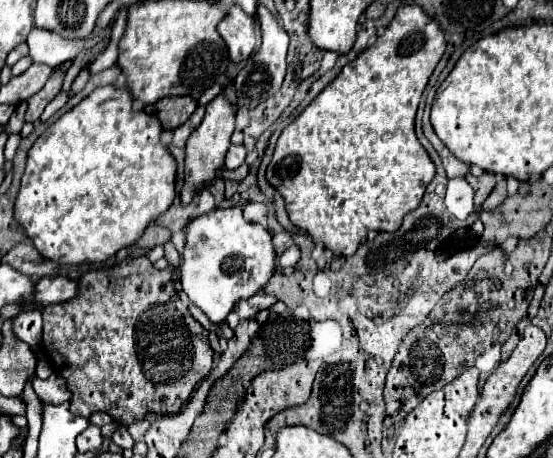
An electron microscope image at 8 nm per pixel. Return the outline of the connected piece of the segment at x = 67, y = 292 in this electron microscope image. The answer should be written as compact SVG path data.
M43 276L37 280L35 288L37 288L35 302L39 302L41 306L47 306L47 304L65 302L77 296L79 280L71 280L67 276Z

